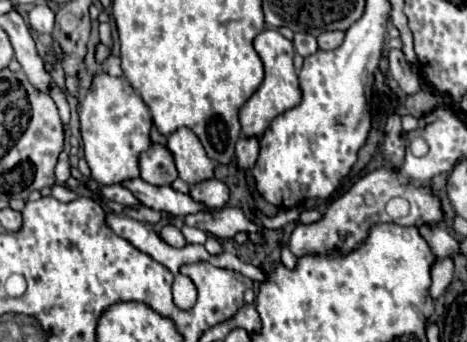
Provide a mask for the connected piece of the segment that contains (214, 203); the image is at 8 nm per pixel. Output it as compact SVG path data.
M207 178L191 188L191 196L197 202L203 202L209 210L217 210L223 208L229 200L229 188L217 178Z

